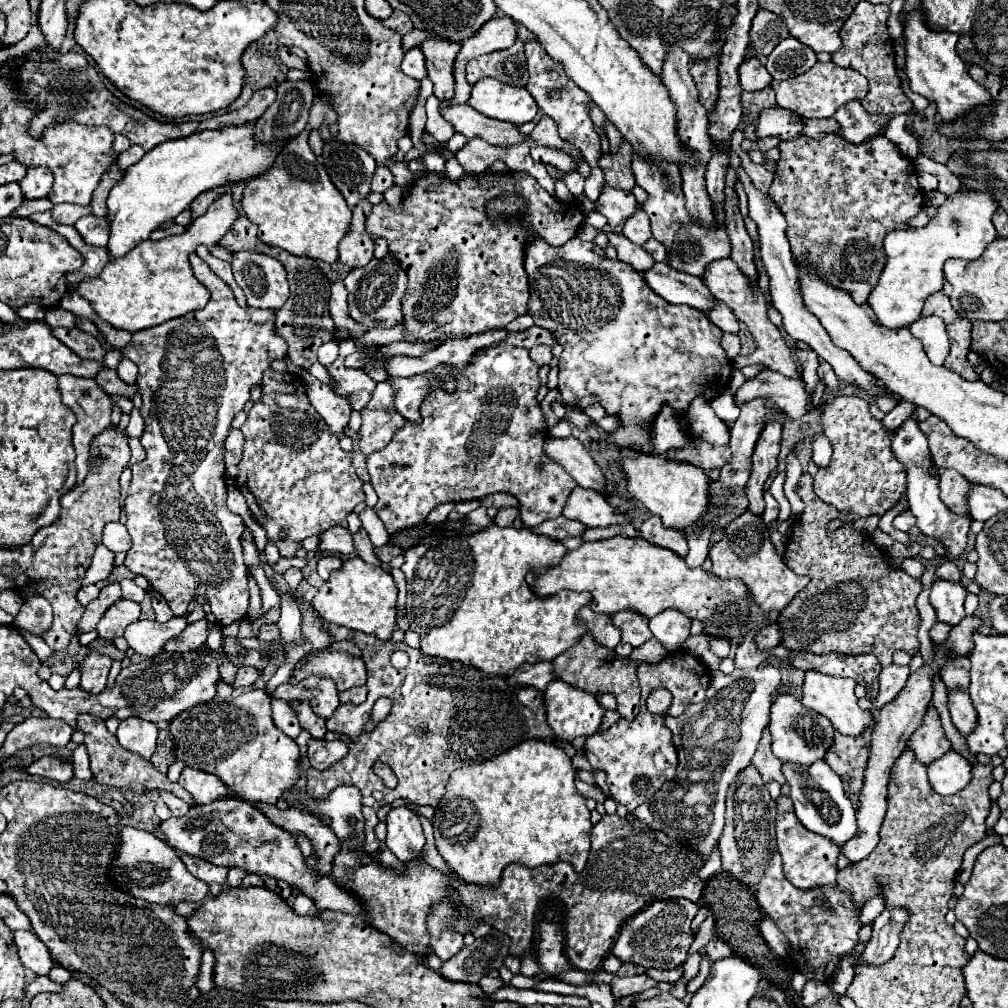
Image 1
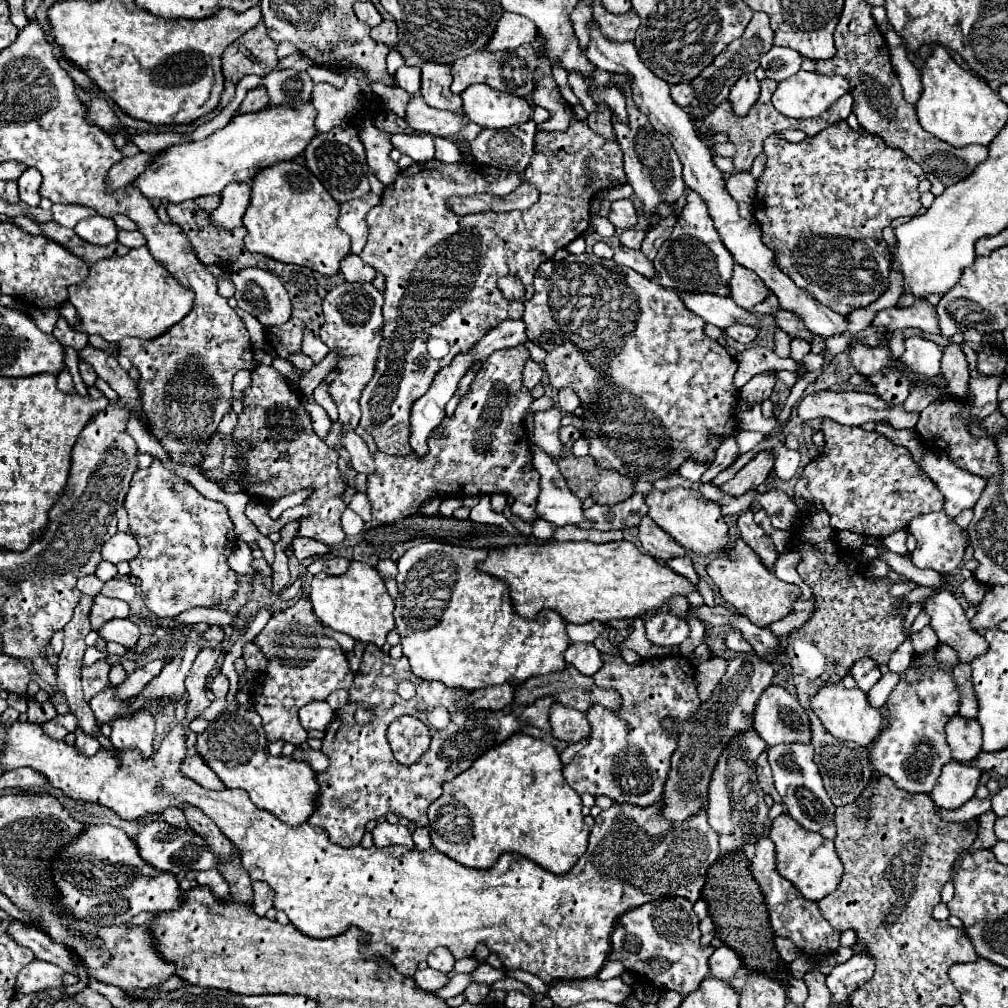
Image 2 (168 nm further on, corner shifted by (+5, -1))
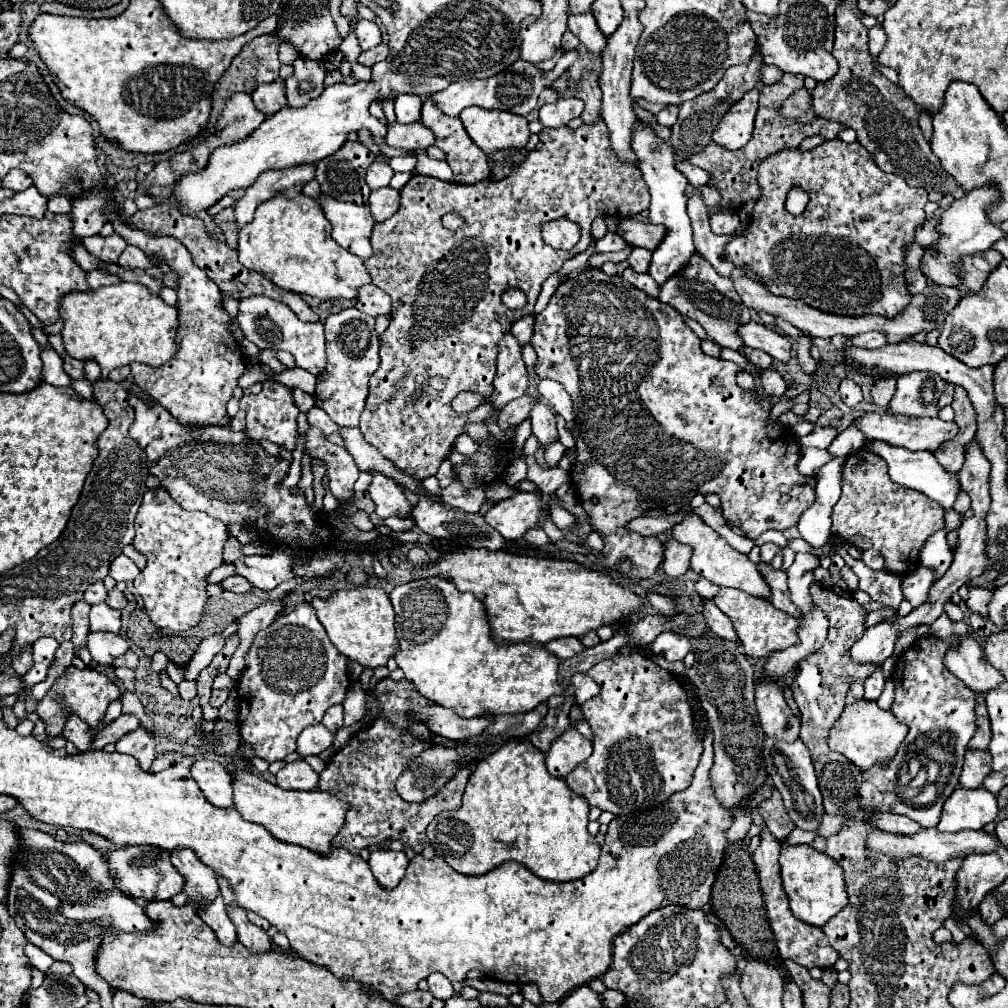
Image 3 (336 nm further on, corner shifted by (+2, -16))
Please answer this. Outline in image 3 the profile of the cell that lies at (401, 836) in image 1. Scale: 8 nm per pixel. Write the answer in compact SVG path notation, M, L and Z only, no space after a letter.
M374 850L370 860L370 870L376 878L376 882L380 884L380 888L396 888L396 884L400 884L408 860L404 852L394 852L394 850Z

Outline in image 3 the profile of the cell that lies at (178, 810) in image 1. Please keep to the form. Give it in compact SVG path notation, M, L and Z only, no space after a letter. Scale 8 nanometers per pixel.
M184 848L180 852L174 852L172 866L176 868L176 872L180 872L184 876L186 884L184 884L182 892L186 894L188 904L192 904L196 908L196 912L200 912L200 908L204 904L208 904L208 900L212 900L212 896L220 894L216 874L210 868L206 868L192 850Z

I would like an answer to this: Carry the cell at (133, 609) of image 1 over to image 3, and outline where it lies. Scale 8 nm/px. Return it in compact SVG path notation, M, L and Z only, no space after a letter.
M106 602L92 606L90 610L90 630L92 632L112 632L120 630L120 612L110 608Z

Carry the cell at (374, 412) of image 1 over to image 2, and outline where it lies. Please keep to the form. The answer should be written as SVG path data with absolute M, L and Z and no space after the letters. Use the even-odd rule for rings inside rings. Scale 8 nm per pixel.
M571 121L571 127L565 133L547 133L539 131L535 137L535 153L533 161L523 173L505 173L501 169L493 169L477 163L455 163L447 165L441 161L413 163L403 169L395 183L391 183L381 195L381 203L375 205L365 221L369 225L369 239L359 257L367 261L371 267L385 275L385 305L383 305L383 343L379 351L379 359L375 365L375 375L367 383L361 395L361 427L377 443L377 449L389 455L407 455L411 453L409 445L409 411L417 397L421 397L433 375L451 363L451 359L473 347L489 329L497 327L505 319L521 319L523 301L503 297L497 281L501 277L519 277L525 287L525 297L533 297L533 277L537 267L551 259L557 249L567 247L573 239L583 235L589 227L589 205L597 191L611 189L623 185L623 153L615 141L607 141L601 135L595 135L587 121ZM521 183L531 183L541 193L539 201L525 211L509 211L509 213L473 213L473 215L457 215L449 207L449 199L453 195L475 195L475 193L491 193L491 195L509 195ZM433 337L441 337L449 343L451 351L443 359L433 359L429 355L427 343Z

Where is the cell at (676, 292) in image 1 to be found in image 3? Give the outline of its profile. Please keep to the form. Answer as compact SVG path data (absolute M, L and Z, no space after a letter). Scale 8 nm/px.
M750 322L746 326L738 328L738 336L742 336L744 346L758 348L768 352L774 360L788 362L792 358L792 344L786 336L776 332L774 328L768 328L760 322Z

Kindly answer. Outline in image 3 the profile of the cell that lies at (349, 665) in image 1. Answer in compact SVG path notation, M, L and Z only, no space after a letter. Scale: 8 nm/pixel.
M308 602L296 604L292 612L260 630L244 660L246 668L236 686L240 736L254 746L256 756L270 764L292 754L298 734L306 726L320 724L330 706L342 704L350 684L346 656L336 652Z

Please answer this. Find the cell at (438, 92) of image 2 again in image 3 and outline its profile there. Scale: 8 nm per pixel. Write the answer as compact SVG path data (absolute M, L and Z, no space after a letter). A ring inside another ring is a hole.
M428 98L428 100L424 102L424 106L422 106L422 118L420 118L420 122L422 122L426 128L432 130L432 134L434 134L434 138L436 138L436 140L434 140L434 146L440 148L440 150L446 154L446 162L450 164L450 168L452 168L454 178L456 178L458 184L476 184L476 182L486 180L486 178L490 176L488 156L486 156L480 148L476 148L476 144L470 140L470 136L466 134L466 130L464 130L464 126L462 126L462 120L460 120L460 118L450 118L450 116L446 116L446 114L442 114L442 112L438 110L438 106ZM464 162L470 162L470 166L464 168L464 166L462 166Z

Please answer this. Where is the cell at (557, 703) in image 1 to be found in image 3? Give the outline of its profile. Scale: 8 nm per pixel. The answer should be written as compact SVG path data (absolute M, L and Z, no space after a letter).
M574 726L564 732L546 754L548 772L556 778L566 778L580 762L592 754L592 742L586 740Z

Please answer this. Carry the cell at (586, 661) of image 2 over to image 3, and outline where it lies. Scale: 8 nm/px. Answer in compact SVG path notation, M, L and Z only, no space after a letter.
M576 674L576 676L572 676L570 682L576 688L576 694L574 696L576 696L576 702L578 704L584 704L586 700L598 696L598 692L600 692L598 684L592 678L588 678L588 674Z

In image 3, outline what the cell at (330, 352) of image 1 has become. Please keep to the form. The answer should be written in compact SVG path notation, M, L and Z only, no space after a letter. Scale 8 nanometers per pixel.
M252 296L240 300L238 324L244 336L254 342L258 348L270 348L274 352L286 350L294 356L296 366L308 370L310 374L318 376L326 368L326 340L324 340L324 326L320 322L302 322L286 304L276 302L264 296Z

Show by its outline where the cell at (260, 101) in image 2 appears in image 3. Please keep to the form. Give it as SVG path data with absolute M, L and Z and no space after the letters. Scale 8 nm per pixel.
M276 80L272 84L260 84L254 94L252 100L256 104L256 108L260 112L264 112L266 116L276 114L278 110L282 110L286 106L286 92L284 92L284 82Z

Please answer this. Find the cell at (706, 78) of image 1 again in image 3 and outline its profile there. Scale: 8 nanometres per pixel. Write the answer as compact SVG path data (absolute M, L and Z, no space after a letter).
M666 106L656 114L656 120L660 126L670 128L678 120L678 106Z

